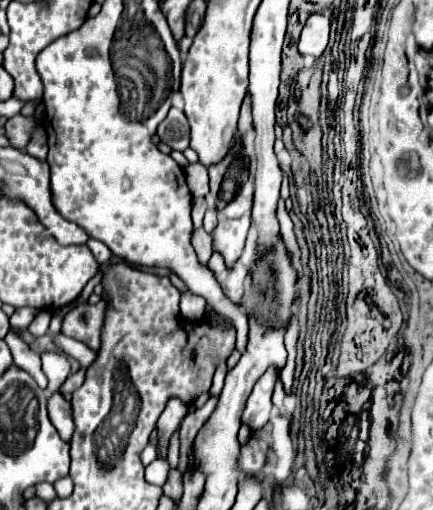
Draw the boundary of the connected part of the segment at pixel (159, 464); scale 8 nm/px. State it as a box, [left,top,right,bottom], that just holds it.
[146,459,170,487]

